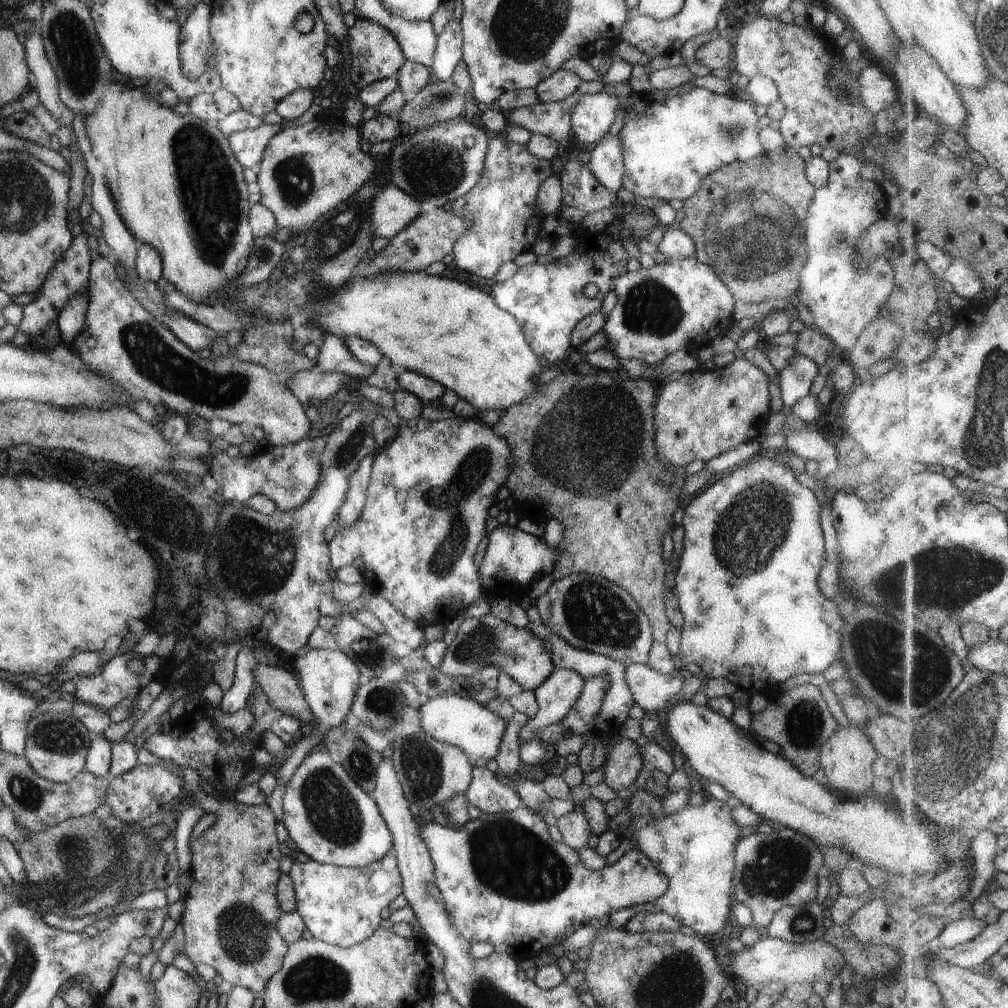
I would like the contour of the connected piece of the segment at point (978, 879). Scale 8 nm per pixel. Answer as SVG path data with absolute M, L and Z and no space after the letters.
M980 830L972 840L971 855L976 874L973 880L973 892L981 891L996 874L995 856L997 856L997 834L989 830Z

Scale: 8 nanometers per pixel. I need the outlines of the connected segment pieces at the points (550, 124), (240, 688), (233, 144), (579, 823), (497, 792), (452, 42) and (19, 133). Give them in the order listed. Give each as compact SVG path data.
M583 82L581 86L561 101L539 101L529 107L517 108L507 114L506 121L525 128L531 135L551 138L558 145L574 144L569 122L569 108L575 98L581 94L590 94L603 90L601 82Z
M249 646L242 648L236 656L232 685L224 692L219 703L223 713L233 713L245 706L253 684L254 667L253 649Z
M261 123L257 128L231 132L231 134L225 135L225 138L227 138L227 146L229 146L233 158L244 171L259 164L267 142L281 130L280 124Z
M571 810L556 820L561 836L561 843L572 850L579 851L586 847L590 838L590 827L581 810Z
M491 766L473 767L472 778L463 794L465 802L481 813L499 813L521 806L520 797L507 784L501 784Z
M452 17L436 37L435 50L428 70L439 81L448 80L455 66L462 61L462 30L459 20Z
M18 108L11 116L5 118L2 127L9 135L34 143L41 148L49 148L50 135L31 114L27 114L27 111Z

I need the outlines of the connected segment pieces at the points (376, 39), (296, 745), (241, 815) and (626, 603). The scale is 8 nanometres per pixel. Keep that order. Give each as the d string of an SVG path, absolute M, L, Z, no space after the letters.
M357 19L353 26L347 29L344 41L347 42L347 50L349 50L348 78L357 90L365 88L367 84L395 75L399 66L403 64L403 54L395 38L391 36L391 32L387 32L385 28L369 20Z
M336 649L302 650L294 656L294 668L297 684L301 689L306 708L313 714L315 726L312 727L311 734L308 736L300 734L291 744L290 757L274 775L278 784L286 784L305 755L316 746L320 747L323 734L327 734L330 727L337 727L337 724L346 718L346 714L351 708L351 702L353 702L353 694L357 691L359 684L357 666Z
M232 799L222 800L213 814L215 815L213 825L202 832L201 836L197 836L195 840L188 842L191 851L191 864L189 868L191 884L189 884L189 889L185 892L186 894L182 896L185 907L181 922L179 923L180 930L183 934L181 954L185 956L193 967L199 965L207 966L219 975L222 980L229 982L232 988L242 987L249 990L255 996L259 996L262 989L265 988L265 982L269 980L269 976L275 974L279 966L281 966L281 958L287 949L287 943L283 942L277 936L277 932L275 932L275 922L277 922L277 918L282 914L279 906L277 906L277 900L275 900L275 886L280 874L279 860L282 856L278 850L278 842L274 832L276 821L273 817L273 812L270 812L265 803L259 805L241 805Z
M573 573L554 580L551 586L532 603L541 624L545 624L549 634L561 638L571 648L607 656L613 661L621 662L625 667L629 664L645 664L653 642L651 628L645 614L623 588L592 575Z

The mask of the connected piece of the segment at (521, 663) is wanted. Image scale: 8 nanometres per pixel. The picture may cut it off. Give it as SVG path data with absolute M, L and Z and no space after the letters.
M490 613L476 618L464 618L457 628L455 638L446 646L443 659L436 670L449 677L472 676L485 666L495 666L498 671L517 682L522 691L529 692L535 690L554 670L539 637L532 635L529 629L521 630L501 622Z

